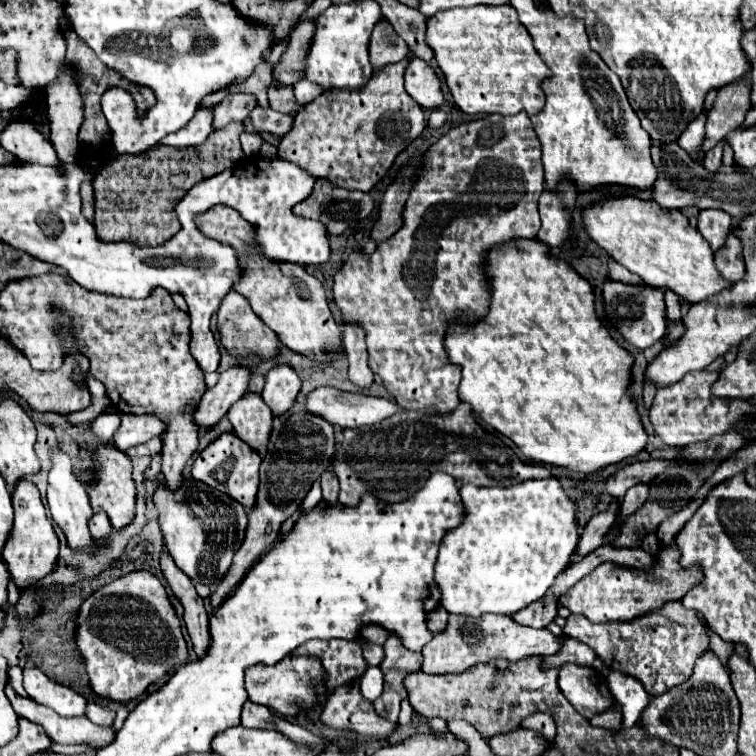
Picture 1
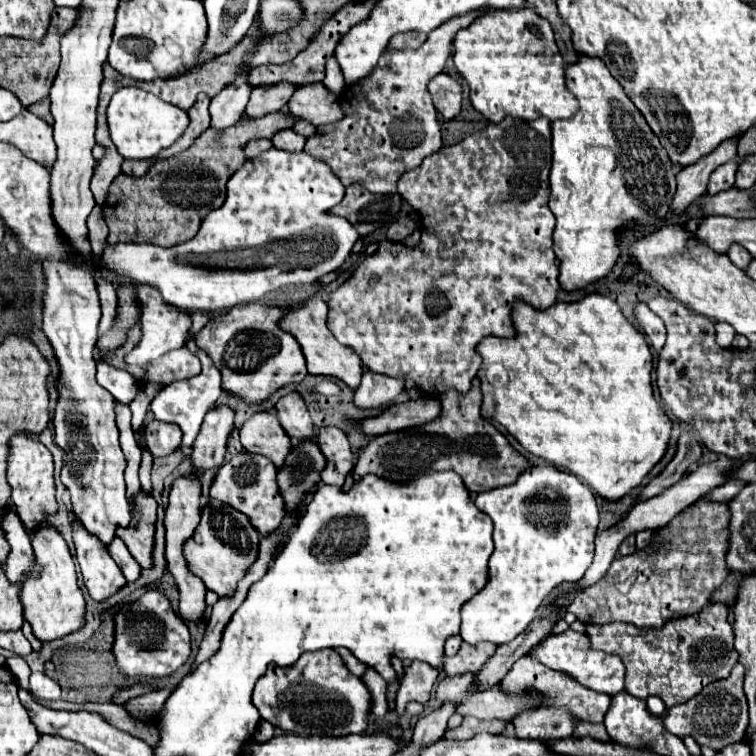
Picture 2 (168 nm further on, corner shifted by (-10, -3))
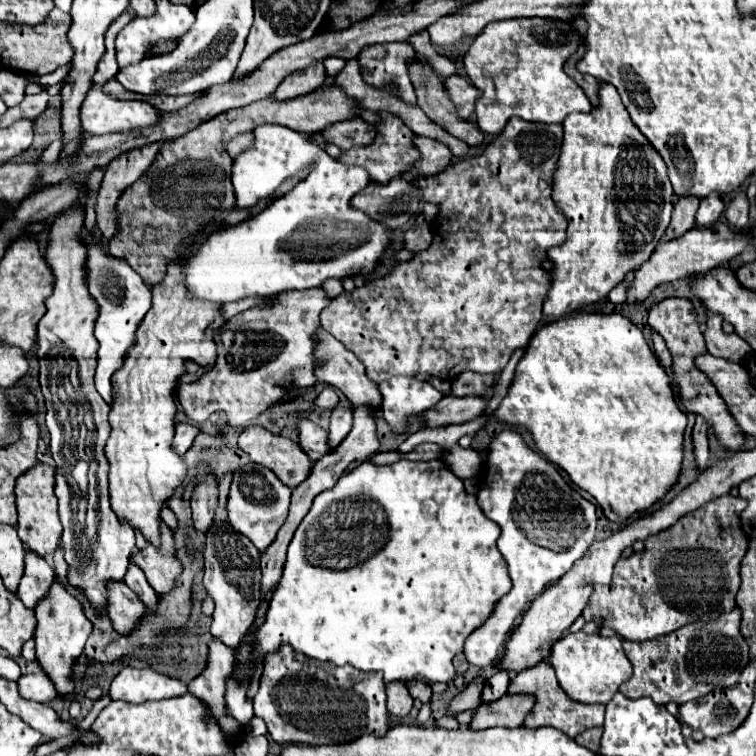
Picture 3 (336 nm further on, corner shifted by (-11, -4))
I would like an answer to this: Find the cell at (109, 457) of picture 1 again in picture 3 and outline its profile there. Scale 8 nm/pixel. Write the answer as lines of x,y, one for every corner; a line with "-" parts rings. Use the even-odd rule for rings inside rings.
159,521
159,525
161,545
155,547
153,543
147,543
145,549
131,553
131,561
143,569
149,585
157,593
167,593
175,585
175,579
181,575
181,563
175,559
171,529
163,521

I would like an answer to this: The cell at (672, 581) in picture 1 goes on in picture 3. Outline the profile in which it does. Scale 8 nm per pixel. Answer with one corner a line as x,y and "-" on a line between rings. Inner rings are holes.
721,495
683,517
689,519
689,529
673,525
663,537
649,537
645,545
657,553
649,557
645,549
643,553
633,553
629,559
621,557
614,567
611,583
599,585
593,591
591,603
581,613
583,619
587,623
593,621
597,627
615,629
623,639
645,641
667,635
695,619
713,619
731,611
741,585
741,559
749,545
739,523
745,507
745,499

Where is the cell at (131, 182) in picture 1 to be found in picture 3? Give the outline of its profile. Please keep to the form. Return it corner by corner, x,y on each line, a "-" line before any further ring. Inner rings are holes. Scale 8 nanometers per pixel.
325,85
311,95
301,95
299,99
291,99
287,103
271,103
269,99
261,99
243,109
225,111
201,123
183,137
177,137
175,143
163,147
147,175
121,193
117,201
119,223
117,233
107,243
109,253
113,257
127,259
131,269
137,271
147,285
159,283
167,271
167,265
179,257
181,251
187,251
185,247
181,249
187,237
195,235
201,227
205,227
205,223
211,229
215,219
219,219
225,211
235,209
235,193
231,187
233,159
225,149
235,135
253,133
261,125
283,125
311,137
331,123
353,117
355,103
339,87

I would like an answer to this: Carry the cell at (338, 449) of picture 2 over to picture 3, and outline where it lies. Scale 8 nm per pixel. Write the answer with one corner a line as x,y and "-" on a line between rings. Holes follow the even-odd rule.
335,407
333,415
331,415
331,425
329,425
329,447
335,449
351,431
351,423
353,423
353,415
349,407

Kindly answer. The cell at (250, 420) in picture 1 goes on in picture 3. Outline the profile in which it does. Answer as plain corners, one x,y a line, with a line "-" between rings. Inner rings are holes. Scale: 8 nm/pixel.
251,425
239,435
239,449
259,465
269,467
287,487
307,479
313,461
285,435
275,435
265,427

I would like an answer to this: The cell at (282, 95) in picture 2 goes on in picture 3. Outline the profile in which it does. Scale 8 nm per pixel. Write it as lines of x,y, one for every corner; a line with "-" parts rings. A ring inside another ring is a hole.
317,63
315,67
307,67
295,75
289,75
281,81
281,85
275,89
273,95
269,95
271,101
287,101
295,99
299,95
307,95
315,89
319,89
327,81
327,73
323,71
323,63

